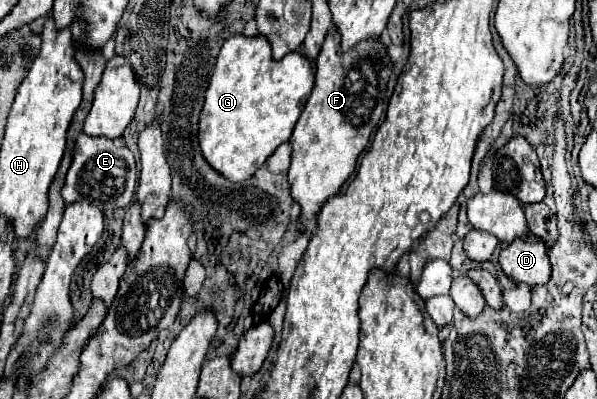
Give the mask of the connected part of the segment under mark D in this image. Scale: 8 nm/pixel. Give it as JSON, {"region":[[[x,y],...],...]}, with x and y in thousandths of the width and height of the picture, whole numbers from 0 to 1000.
{"region":[[[889,584],[853,609],[839,629],[836,659],[853,699],[859,699],[863,709],[879,709],[886,719],[920,704],[923,689],[913,604]]]}

